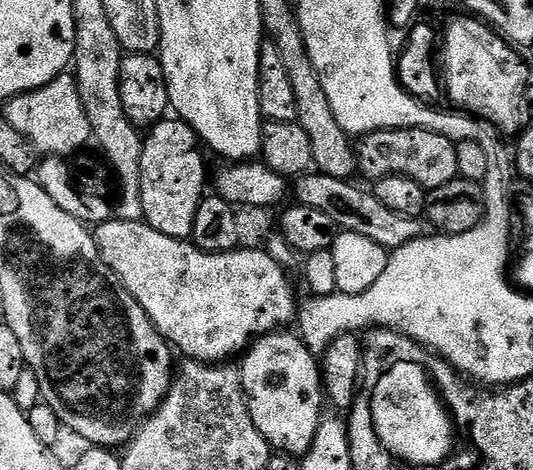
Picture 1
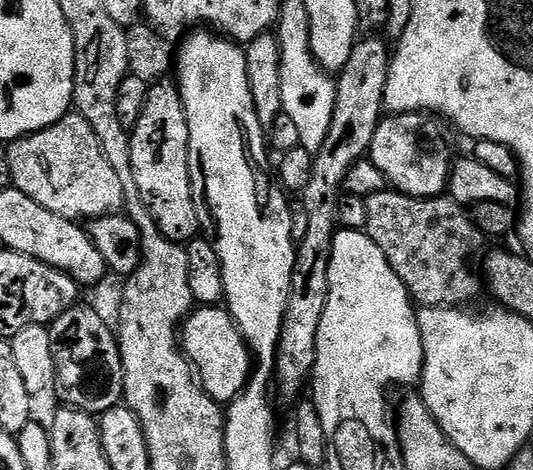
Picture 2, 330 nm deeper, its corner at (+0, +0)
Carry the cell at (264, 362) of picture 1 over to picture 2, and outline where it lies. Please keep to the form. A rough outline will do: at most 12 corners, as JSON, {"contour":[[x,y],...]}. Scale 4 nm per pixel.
{"contour":[[197,307],[182,347],[206,394],[237,400],[252,351],[227,307]]}

